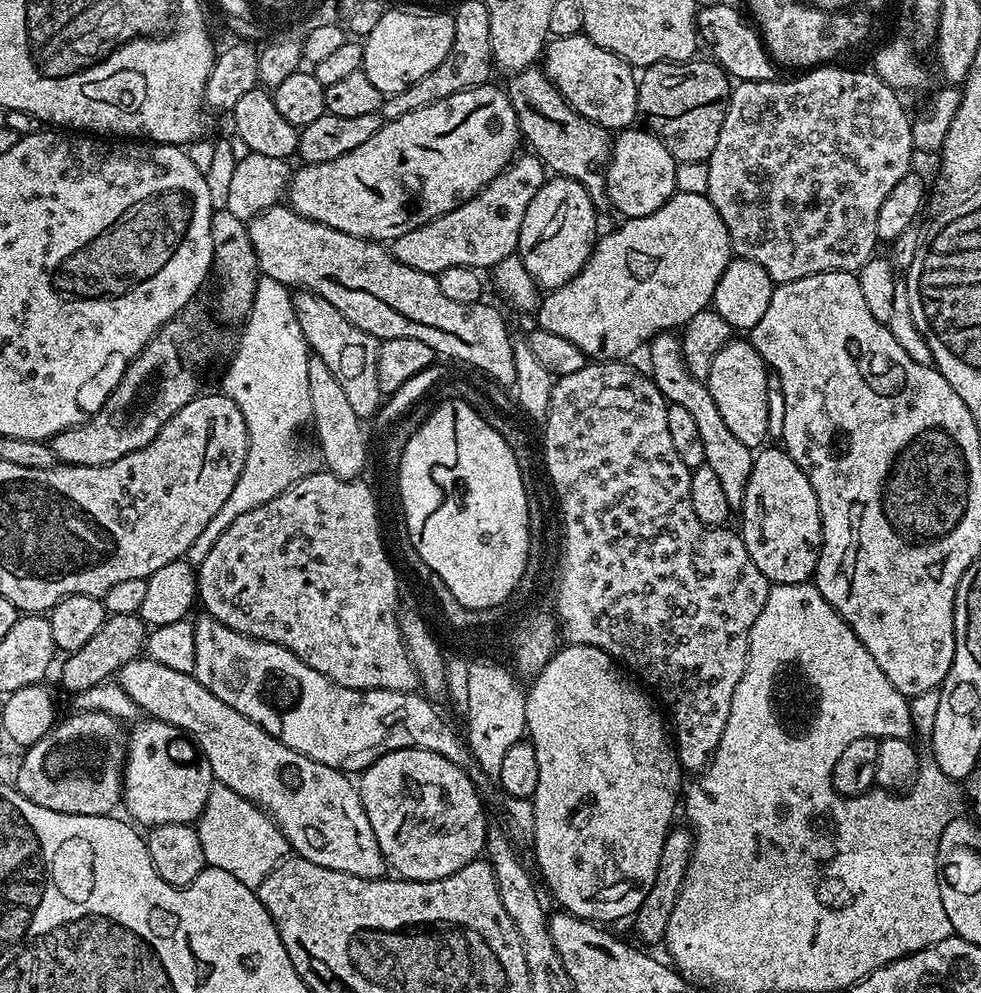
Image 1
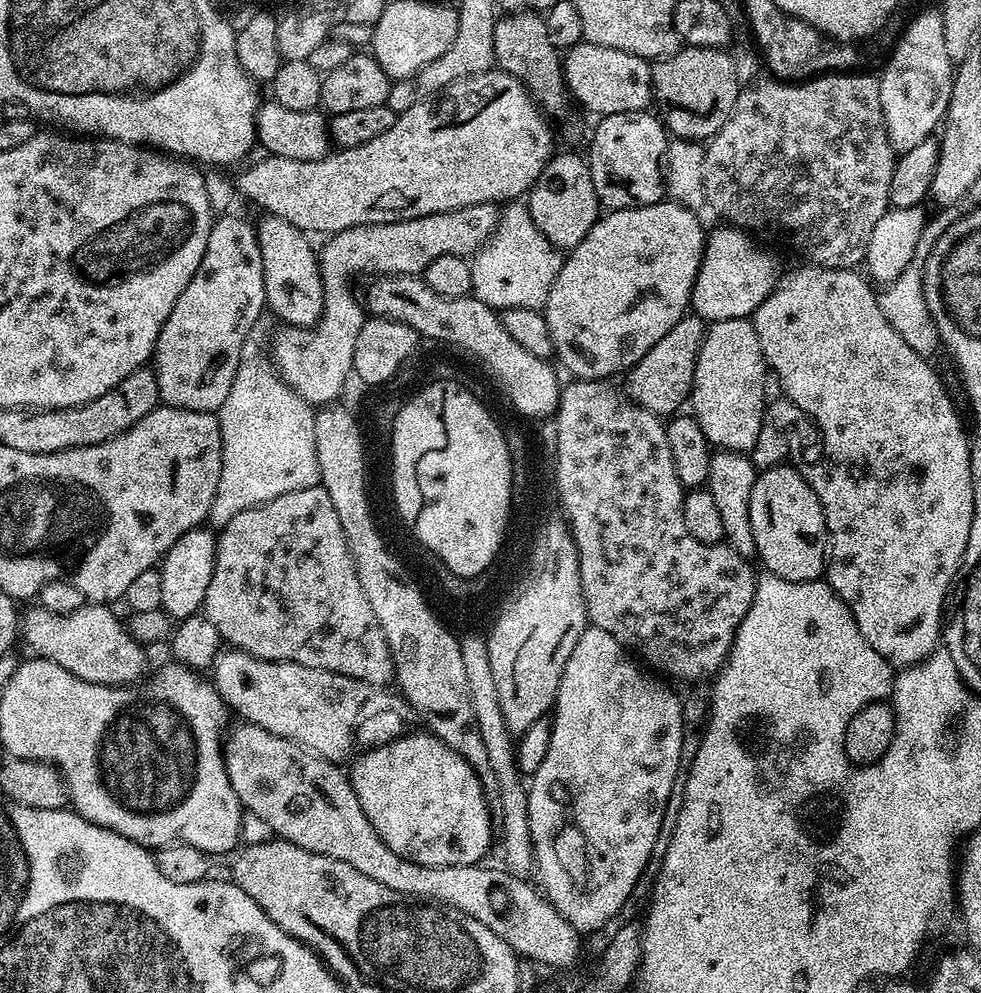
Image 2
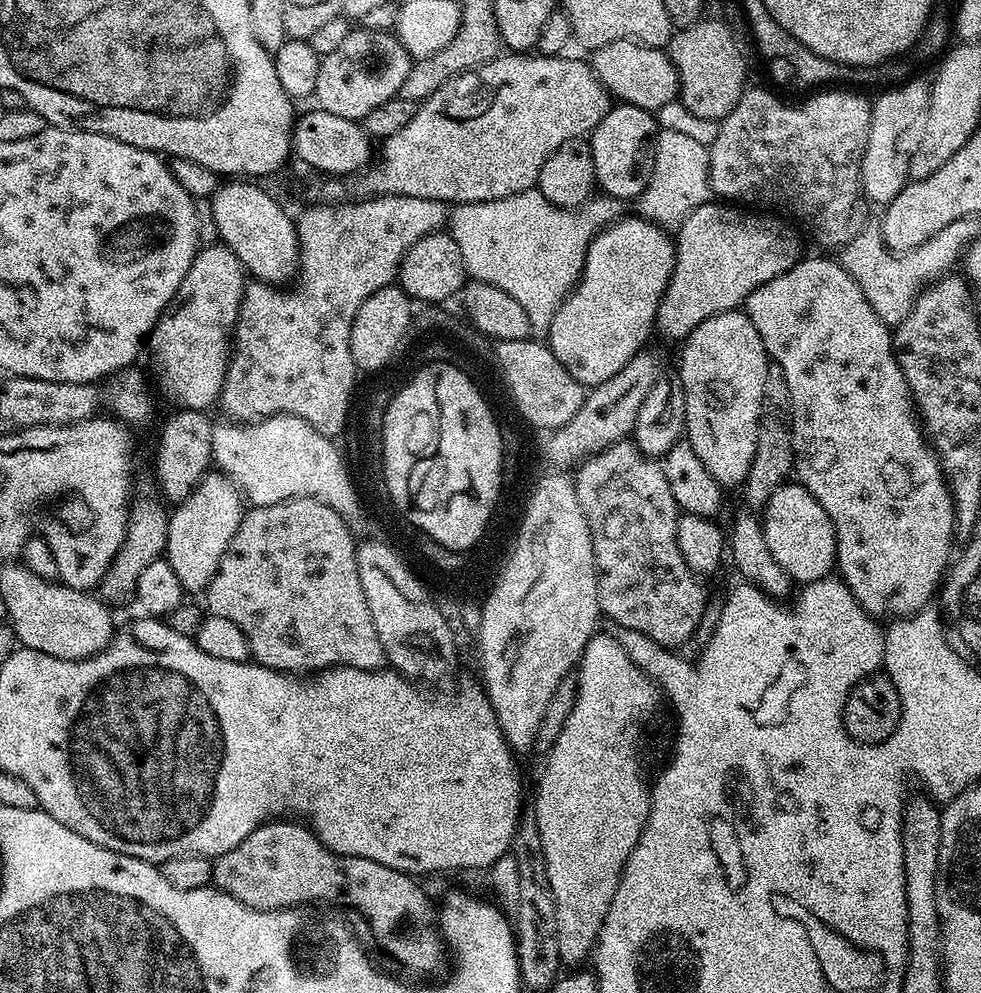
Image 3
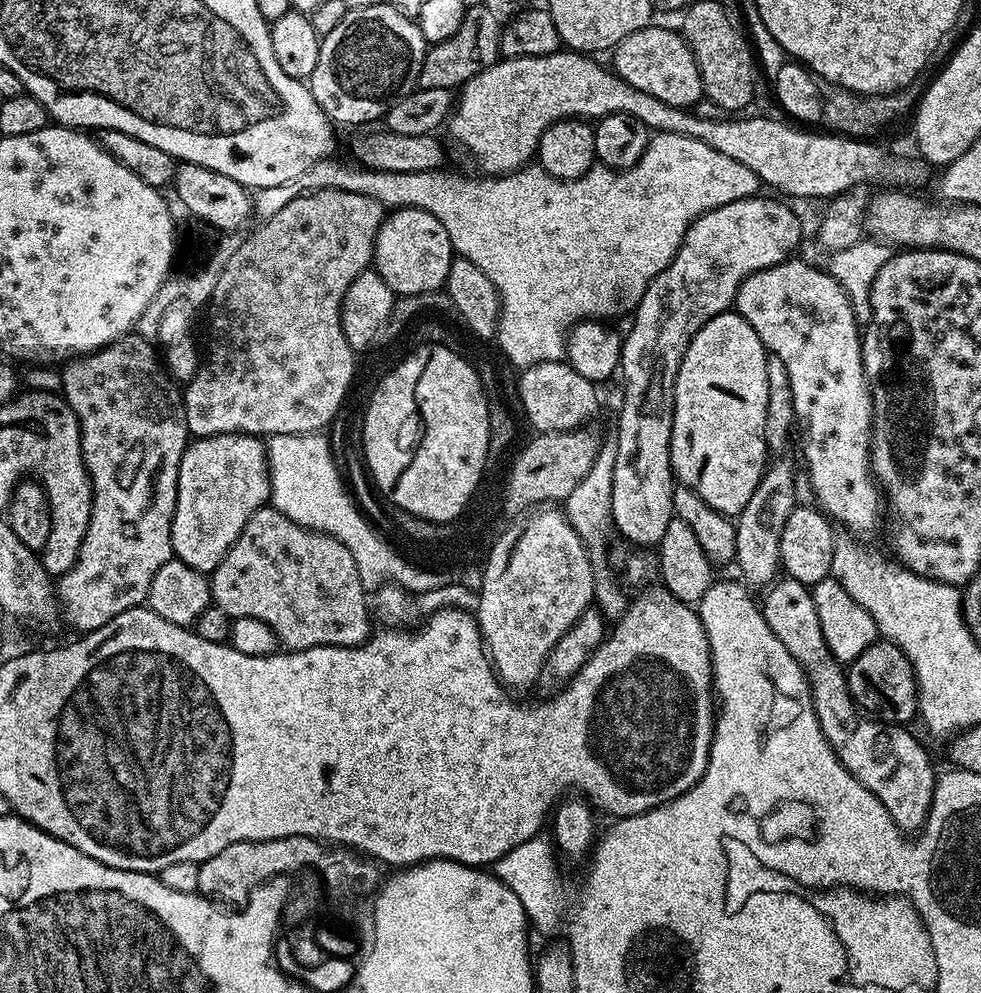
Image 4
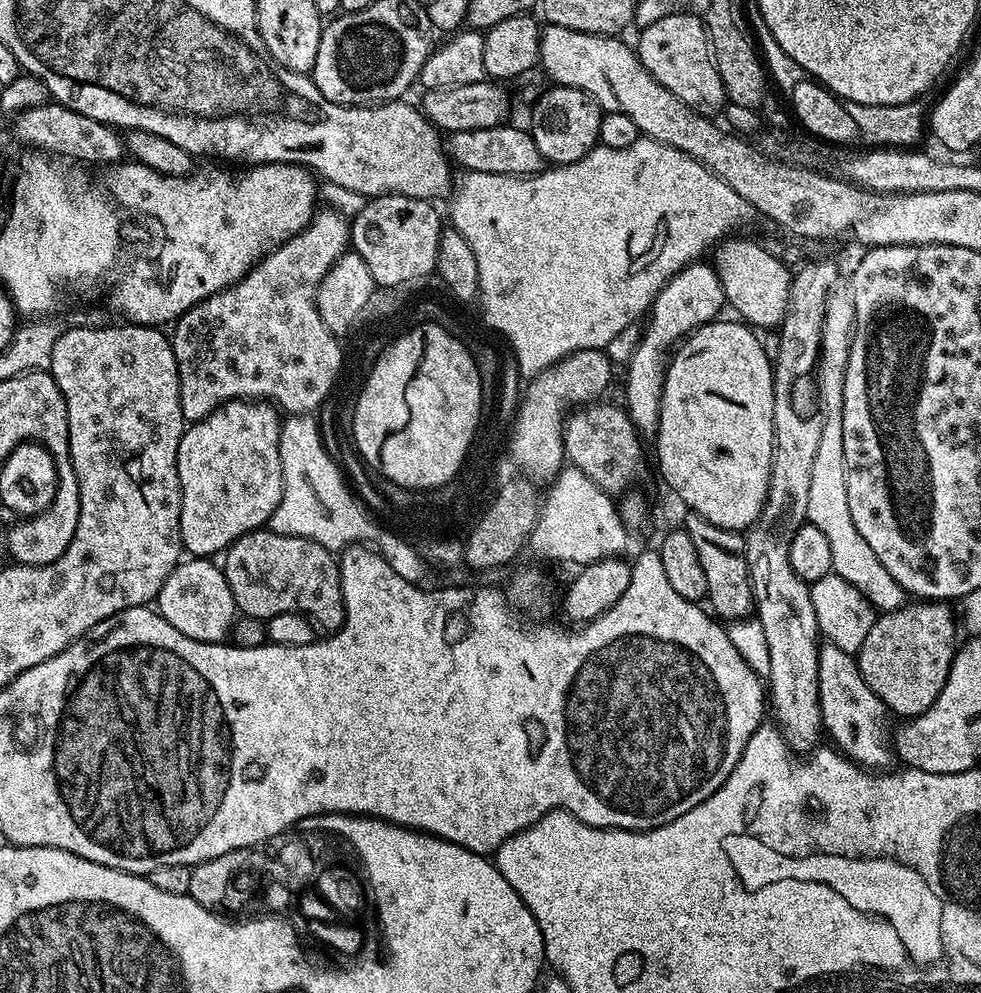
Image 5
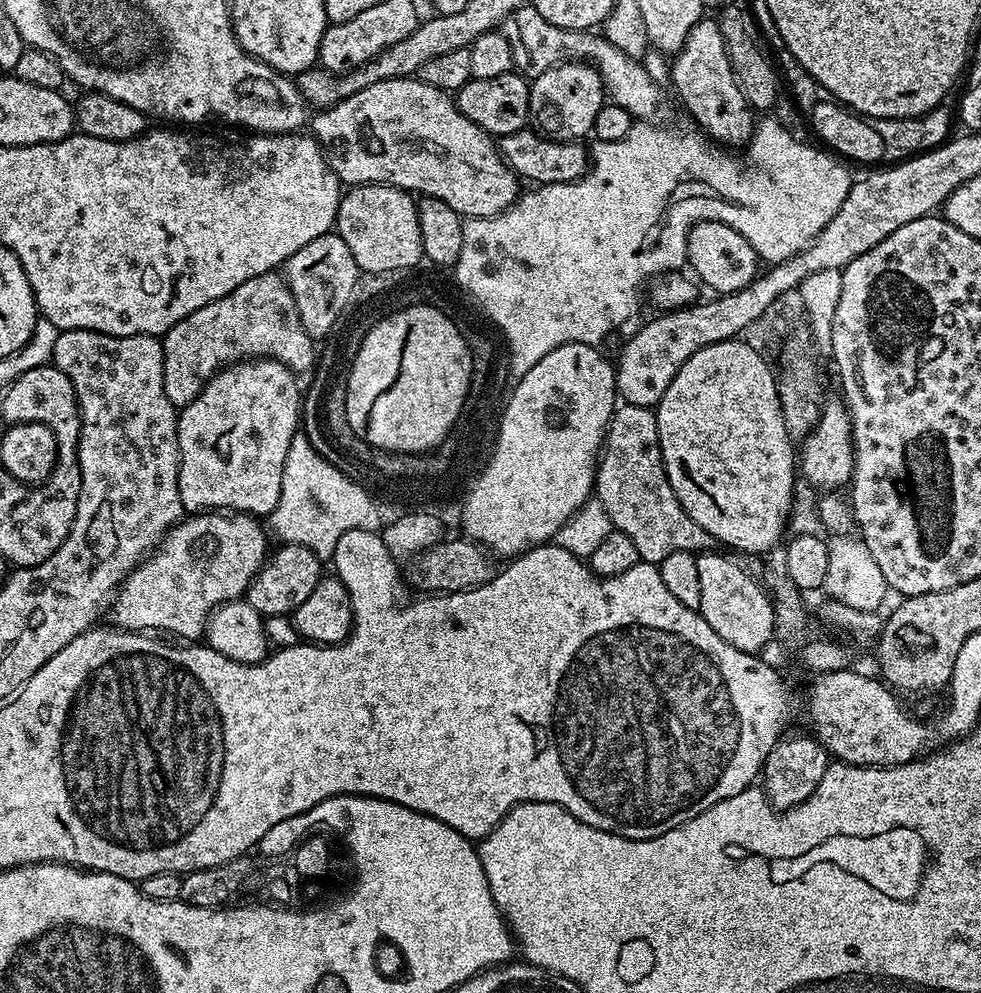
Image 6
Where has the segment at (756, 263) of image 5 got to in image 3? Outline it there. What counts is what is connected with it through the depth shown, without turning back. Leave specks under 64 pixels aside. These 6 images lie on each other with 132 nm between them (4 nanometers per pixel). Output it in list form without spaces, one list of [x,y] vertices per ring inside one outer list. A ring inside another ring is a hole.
[[[816,256],[813,260],[801,258],[796,265],[786,274],[778,274],[770,278],[758,290],[748,295],[746,311],[750,322],[754,322],[754,330],[762,338],[764,348],[769,354],[771,363],[782,368],[785,375],[786,390],[788,391],[787,403],[792,404],[792,416],[790,415],[790,431],[792,434],[792,448],[795,452],[794,476],[804,489],[826,510],[830,522],[834,526],[836,535],[836,562],[839,579],[854,594],[854,598],[861,604],[869,616],[881,618],[899,618],[911,616],[913,612],[919,612],[929,603],[928,598],[941,587],[942,577],[949,567],[948,555],[952,552],[952,540],[956,530],[956,507],[952,504],[952,495],[948,489],[948,483],[944,480],[944,471],[940,468],[940,459],[932,451],[929,441],[926,439],[922,425],[918,419],[915,404],[912,402],[912,392],[908,388],[906,378],[896,361],[896,352],[892,349],[892,332],[889,325],[874,314],[870,302],[866,302],[866,294],[846,274],[846,270],[835,259],[823,260]]]

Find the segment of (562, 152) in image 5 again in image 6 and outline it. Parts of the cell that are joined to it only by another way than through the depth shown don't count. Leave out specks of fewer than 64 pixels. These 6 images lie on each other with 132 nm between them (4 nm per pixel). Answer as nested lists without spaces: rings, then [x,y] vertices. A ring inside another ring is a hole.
[[[569,62],[559,64],[531,81],[528,90],[528,119],[531,127],[549,140],[585,139],[592,131],[594,118],[606,102],[604,84],[591,64]]]

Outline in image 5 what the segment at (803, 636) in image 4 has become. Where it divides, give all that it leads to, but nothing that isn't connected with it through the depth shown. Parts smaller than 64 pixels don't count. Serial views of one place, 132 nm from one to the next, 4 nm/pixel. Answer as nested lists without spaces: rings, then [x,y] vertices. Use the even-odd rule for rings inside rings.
[[[824,642],[820,645],[818,660],[818,694],[821,702],[821,718],[826,736],[836,740],[835,747],[847,759],[865,770],[888,770],[894,764],[894,732],[888,729],[890,713],[883,702],[866,686],[857,657],[838,650],[838,646]]]

